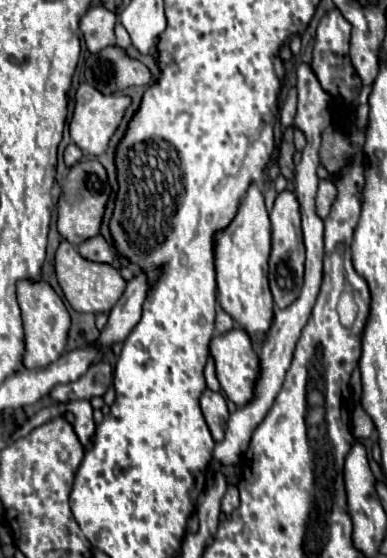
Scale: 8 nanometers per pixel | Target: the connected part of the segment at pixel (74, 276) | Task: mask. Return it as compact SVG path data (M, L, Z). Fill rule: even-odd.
M67 240L61 242L61 246L55 254L55 272L57 272L59 284L65 292L65 298L77 312L109 314L111 308L121 298L121 294L125 292L125 280L111 264L95 264L91 260L83 260L83 256L79 256L77 248L73 244L69 244Z

